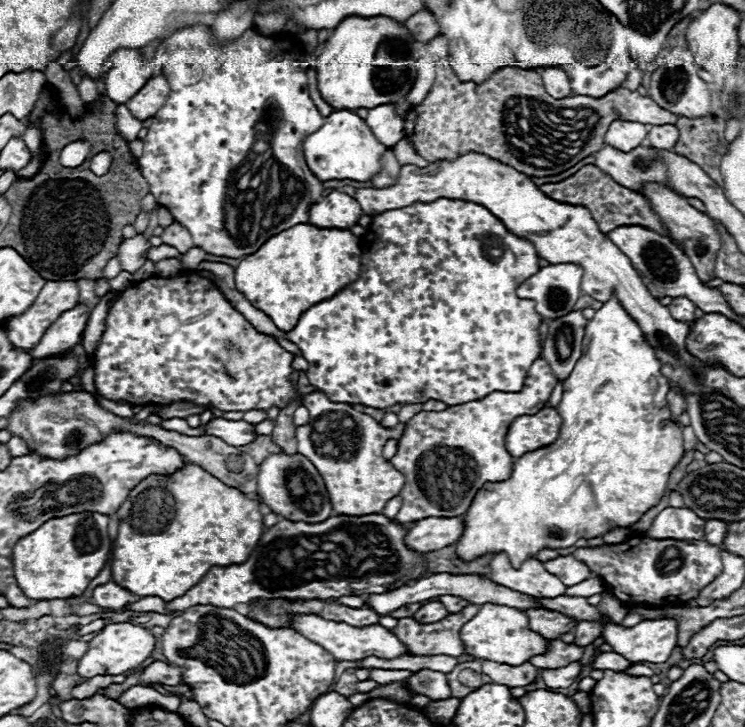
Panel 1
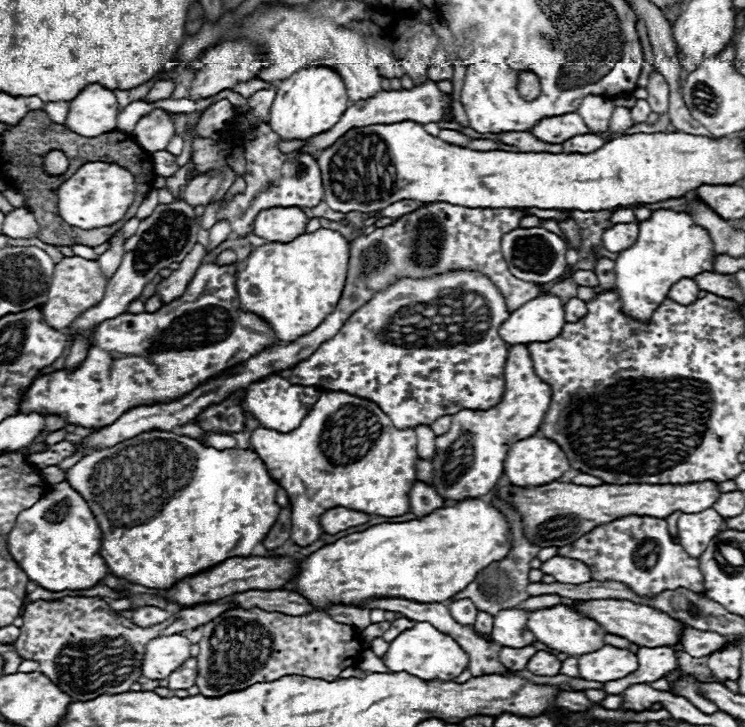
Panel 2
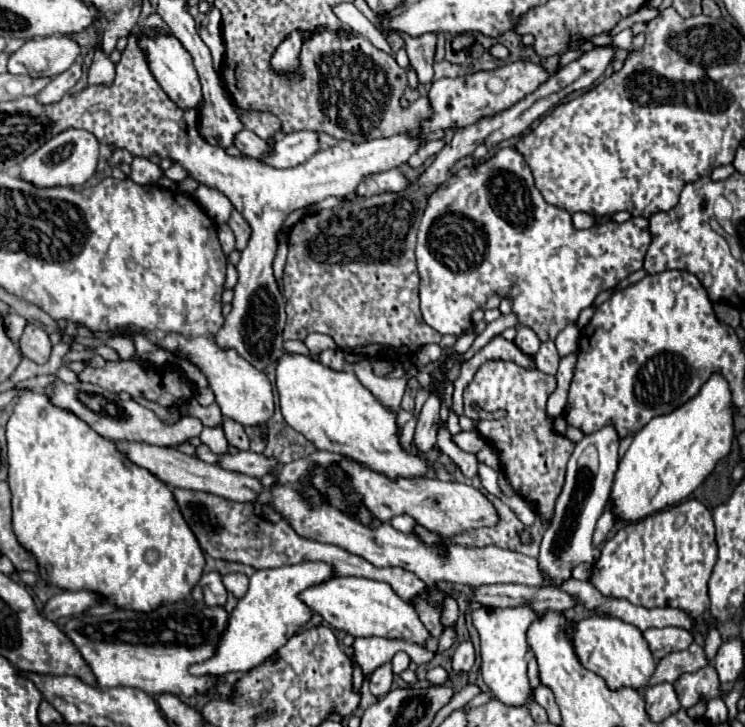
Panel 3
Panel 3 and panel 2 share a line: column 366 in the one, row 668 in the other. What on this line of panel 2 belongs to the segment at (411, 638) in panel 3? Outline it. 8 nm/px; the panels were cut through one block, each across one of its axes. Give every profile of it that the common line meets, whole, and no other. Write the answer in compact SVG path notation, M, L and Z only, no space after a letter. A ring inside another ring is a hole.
M604 644L594 652L578 656L578 668L584 680L610 682L632 674L638 668L638 660L630 650Z

